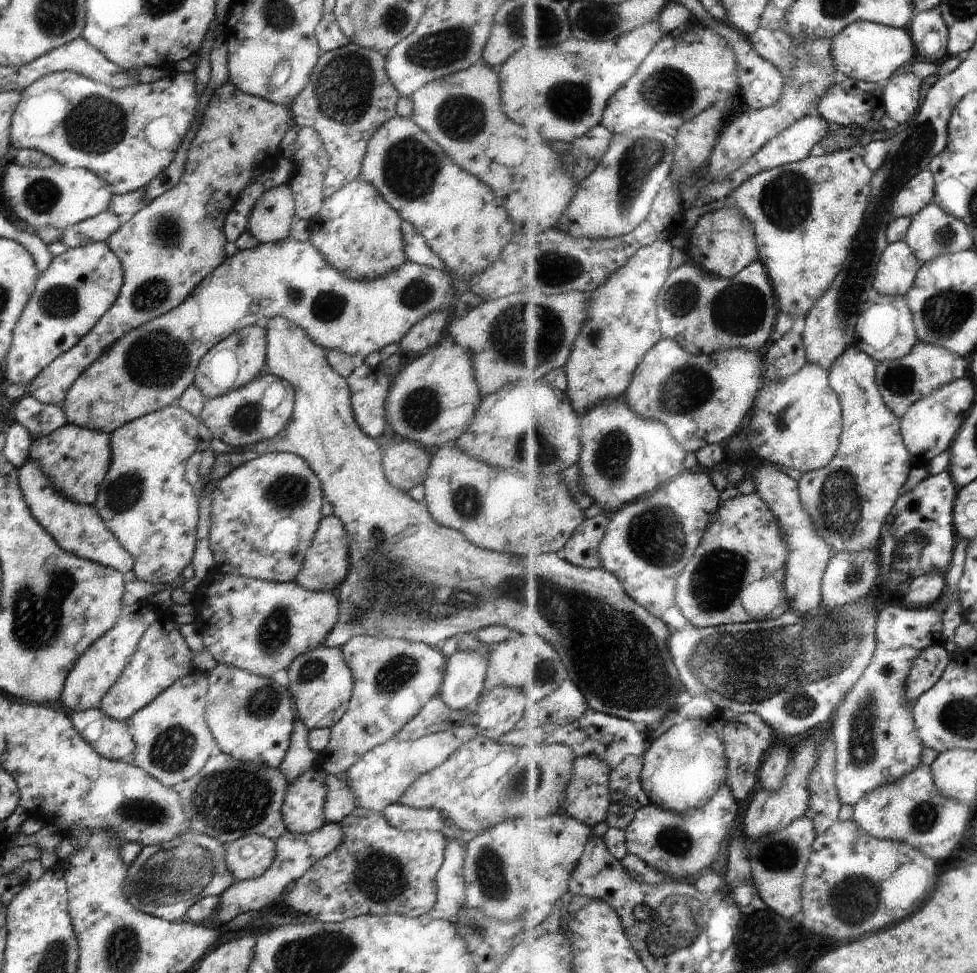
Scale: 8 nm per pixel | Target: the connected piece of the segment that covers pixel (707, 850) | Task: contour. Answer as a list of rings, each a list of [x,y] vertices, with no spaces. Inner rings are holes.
[[[728,785],[698,814],[678,814],[678,811],[666,810],[652,802],[636,813],[634,822],[626,830],[629,852],[672,876],[698,876],[718,860],[734,822],[742,814],[742,806]]]

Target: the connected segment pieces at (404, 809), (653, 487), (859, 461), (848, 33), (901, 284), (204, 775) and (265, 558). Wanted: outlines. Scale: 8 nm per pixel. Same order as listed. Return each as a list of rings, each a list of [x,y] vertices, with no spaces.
[[[392,803],[380,813],[388,824],[401,831],[440,831],[446,826],[443,817],[434,809],[415,809],[400,803]]]
[[[628,395],[607,399],[602,404],[595,406],[589,413],[581,416],[581,434],[584,458],[580,462],[582,474],[580,484],[598,504],[608,506],[610,510],[620,510],[626,504],[638,501],[642,496],[649,496],[658,491],[668,482],[675,480],[685,470],[686,452],[676,437],[672,434],[670,426],[658,419],[648,419],[632,408],[628,402]]]
[[[857,345],[848,349],[836,361],[831,370],[832,388],[840,395],[843,404],[844,432],[839,453],[826,468],[804,474],[801,481],[804,502],[811,512],[819,533],[826,538],[834,550],[834,556],[840,553],[856,551],[876,551],[882,546],[883,526],[902,496],[910,472],[915,465],[914,455],[907,447],[903,435],[903,419],[886,402],[878,381],[879,363],[871,354],[860,350]]]
[[[872,21],[852,23],[833,39],[833,50],[838,70],[848,78],[881,84],[896,76],[903,66],[910,63],[914,54],[918,54],[918,47],[909,28],[899,29]]]
[[[908,241],[892,242],[883,253],[875,289],[882,295],[906,296],[918,280],[922,261]]]
[[[220,753],[211,756],[195,777],[180,784],[178,793],[196,833],[217,838],[223,844],[254,833],[275,841],[287,831],[281,813],[287,786],[279,768],[240,762]]]
[[[266,453],[238,465],[224,478],[215,481],[212,484],[214,485],[214,490],[211,492],[213,503],[211,504],[211,521],[209,524],[208,540],[215,560],[214,571],[220,573],[222,576],[234,575],[279,583],[294,581],[296,574],[298,574],[299,570],[302,568],[302,560],[304,560],[304,556],[306,556],[306,551],[310,546],[311,540],[314,538],[316,530],[318,530],[319,522],[322,518],[322,514],[320,513],[322,498],[325,497],[324,492],[322,492],[322,487],[320,486],[320,481],[316,478],[316,475],[312,472],[308,463],[303,458],[300,458],[300,456],[296,456],[296,454],[292,453]]]

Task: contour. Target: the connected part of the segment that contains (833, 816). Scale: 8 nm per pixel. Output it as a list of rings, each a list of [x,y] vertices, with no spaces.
[[[831,728],[830,737],[827,738],[827,745],[819,758],[819,764],[815,766],[810,778],[811,808],[806,816],[815,822],[817,834],[824,834],[840,820],[840,810],[844,808],[843,798],[839,793],[837,785],[837,736]]]

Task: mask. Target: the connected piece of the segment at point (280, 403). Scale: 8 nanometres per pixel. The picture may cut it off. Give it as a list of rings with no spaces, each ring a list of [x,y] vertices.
[[[265,370],[246,386],[204,401],[199,418],[214,438],[234,448],[244,448],[260,441],[266,443],[285,429],[294,410],[295,392],[289,382]]]

